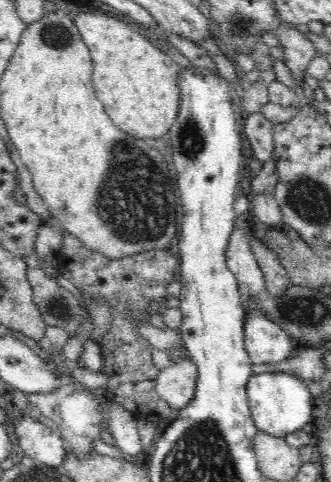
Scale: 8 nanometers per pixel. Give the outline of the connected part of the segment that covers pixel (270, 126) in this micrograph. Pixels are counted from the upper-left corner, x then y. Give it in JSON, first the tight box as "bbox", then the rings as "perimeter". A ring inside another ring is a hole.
{"bbox":[242,113,274,163],"perimeter":[[[252,113],[248,115],[246,127],[242,129],[242,133],[248,137],[252,149],[254,149],[254,157],[258,157],[260,163],[266,163],[274,151],[274,123],[268,121],[262,113]]]}

